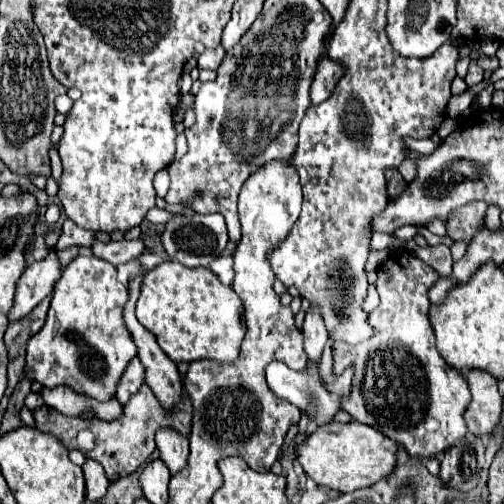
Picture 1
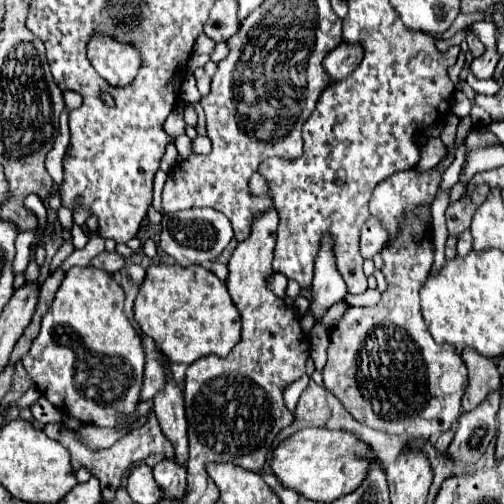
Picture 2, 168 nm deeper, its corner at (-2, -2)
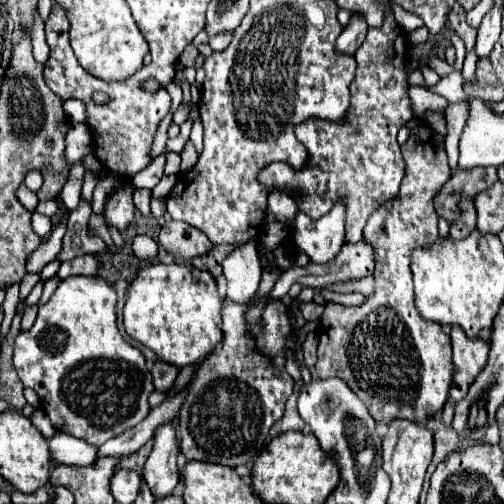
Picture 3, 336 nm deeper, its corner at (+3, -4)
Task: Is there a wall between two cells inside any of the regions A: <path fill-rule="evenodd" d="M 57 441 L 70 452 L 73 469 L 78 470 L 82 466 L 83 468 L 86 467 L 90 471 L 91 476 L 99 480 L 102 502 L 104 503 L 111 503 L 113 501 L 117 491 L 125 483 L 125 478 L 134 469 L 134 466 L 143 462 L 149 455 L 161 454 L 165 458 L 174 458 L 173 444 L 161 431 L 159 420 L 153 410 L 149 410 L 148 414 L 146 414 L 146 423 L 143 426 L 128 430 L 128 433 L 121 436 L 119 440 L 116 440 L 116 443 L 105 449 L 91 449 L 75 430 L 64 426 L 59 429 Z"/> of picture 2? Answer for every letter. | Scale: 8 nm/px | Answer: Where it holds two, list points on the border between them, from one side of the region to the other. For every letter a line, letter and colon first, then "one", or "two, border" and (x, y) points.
A: one

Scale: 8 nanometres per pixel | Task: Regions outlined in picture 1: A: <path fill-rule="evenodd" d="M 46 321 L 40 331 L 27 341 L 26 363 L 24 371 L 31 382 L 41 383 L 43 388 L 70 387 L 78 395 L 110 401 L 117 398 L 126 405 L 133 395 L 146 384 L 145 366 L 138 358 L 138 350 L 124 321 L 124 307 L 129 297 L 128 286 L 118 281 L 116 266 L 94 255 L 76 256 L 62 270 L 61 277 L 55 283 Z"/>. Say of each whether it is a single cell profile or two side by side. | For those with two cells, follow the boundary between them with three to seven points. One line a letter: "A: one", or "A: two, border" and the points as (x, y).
A: two, border (137, 356), (125, 367), (124, 372), (120, 376), (115, 393), (116, 397)

